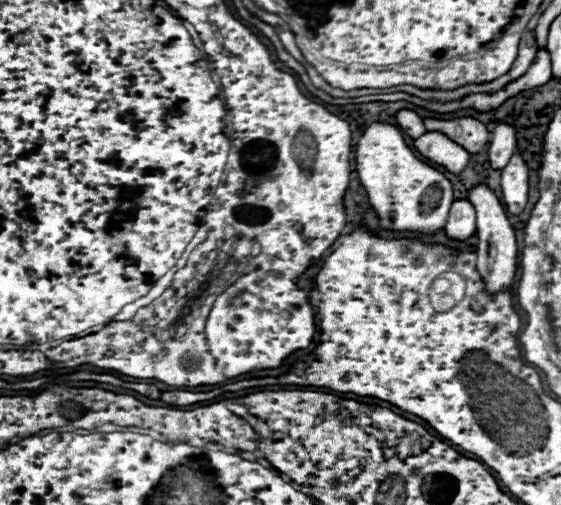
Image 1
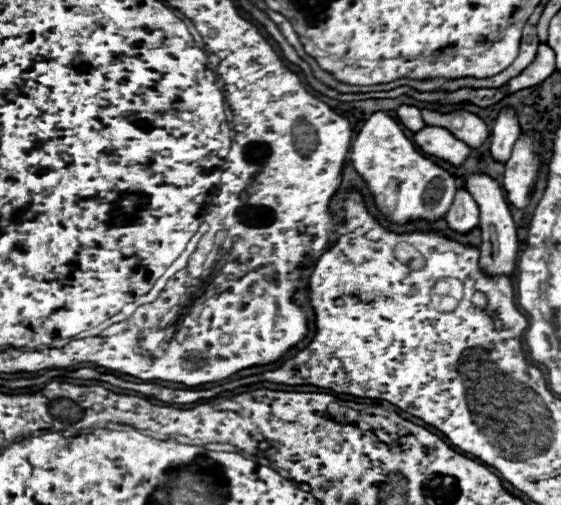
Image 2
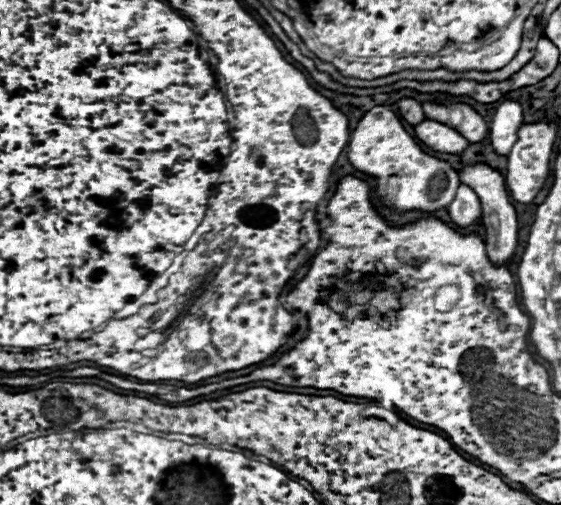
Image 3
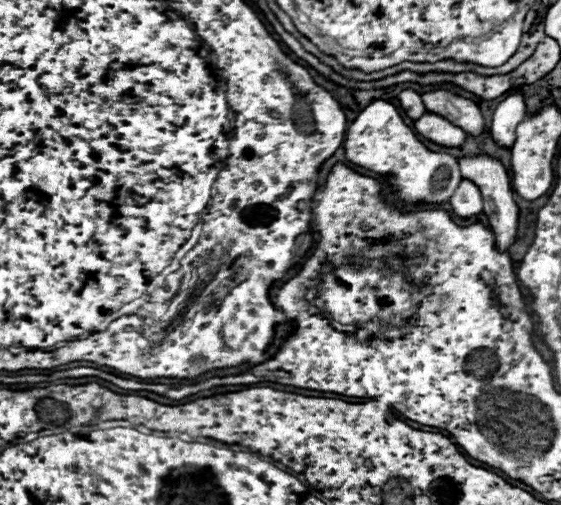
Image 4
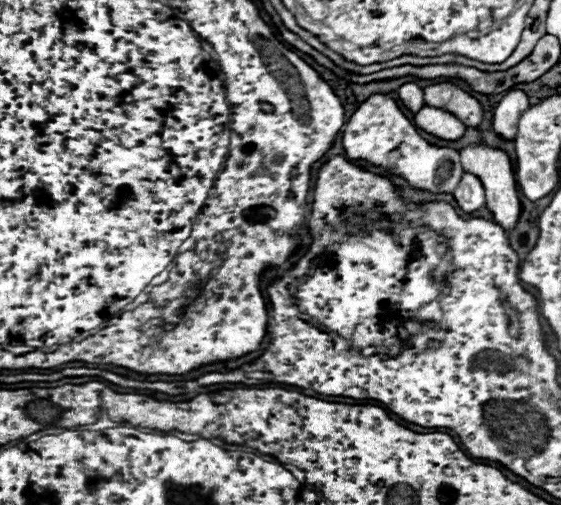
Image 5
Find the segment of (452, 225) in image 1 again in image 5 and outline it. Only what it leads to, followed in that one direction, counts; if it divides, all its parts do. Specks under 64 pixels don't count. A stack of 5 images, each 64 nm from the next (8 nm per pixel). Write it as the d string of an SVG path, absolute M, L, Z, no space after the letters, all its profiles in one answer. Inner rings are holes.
M464 174L456 192L454 200L462 212L474 212L484 206L484 188L476 176Z

